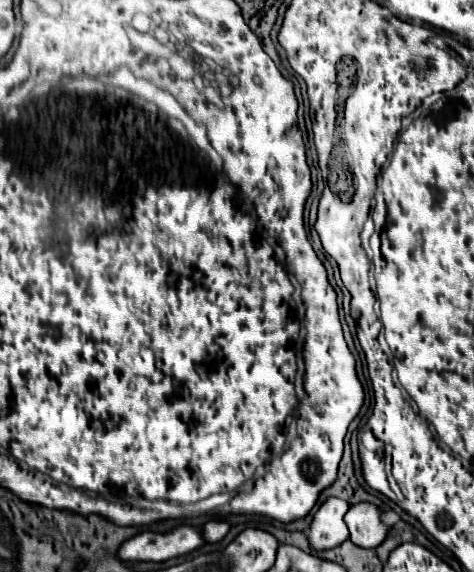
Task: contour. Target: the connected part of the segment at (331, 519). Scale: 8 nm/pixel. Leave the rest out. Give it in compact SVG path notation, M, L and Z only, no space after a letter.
M330 497L320 505L308 529L308 543L314 551L326 551L338 547L348 539L348 527L344 523L346 511L348 503L336 497Z

